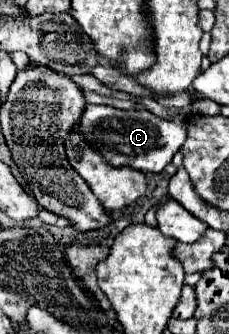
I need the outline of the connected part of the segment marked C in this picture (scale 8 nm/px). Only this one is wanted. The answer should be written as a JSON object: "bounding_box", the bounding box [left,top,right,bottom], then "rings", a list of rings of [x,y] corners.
{"bounding_box":[76,104,186,172],"rings":[[[88,104],[76,126],[76,132],[84,136],[84,140],[112,166],[130,166],[142,172],[162,172],[186,140],[186,122],[182,118],[162,120],[144,106],[124,112],[112,106]]]}

